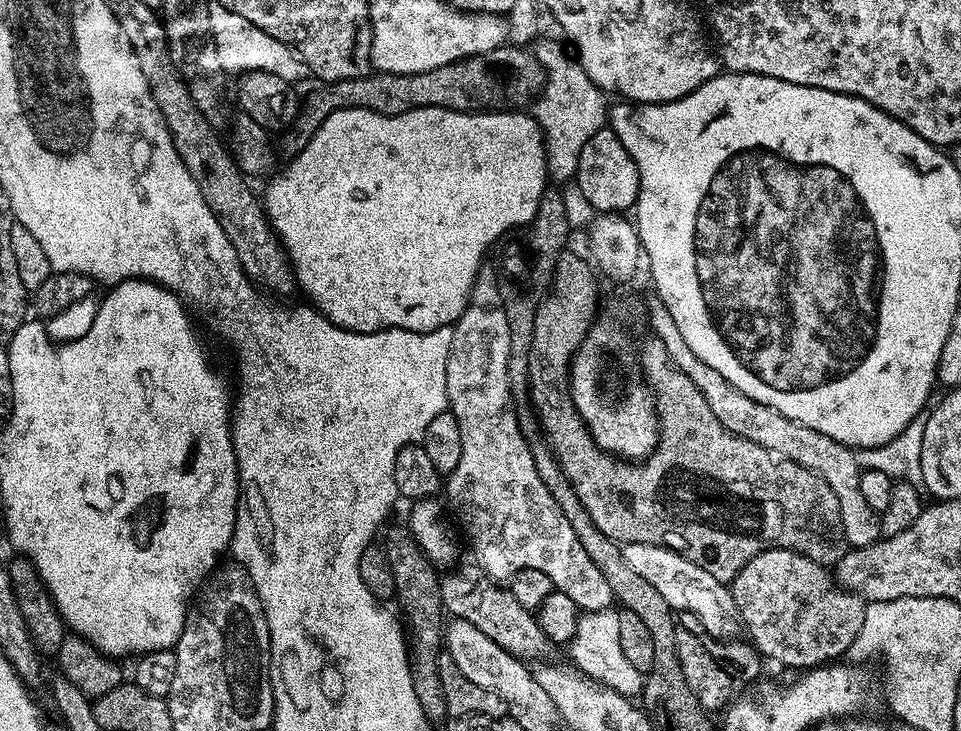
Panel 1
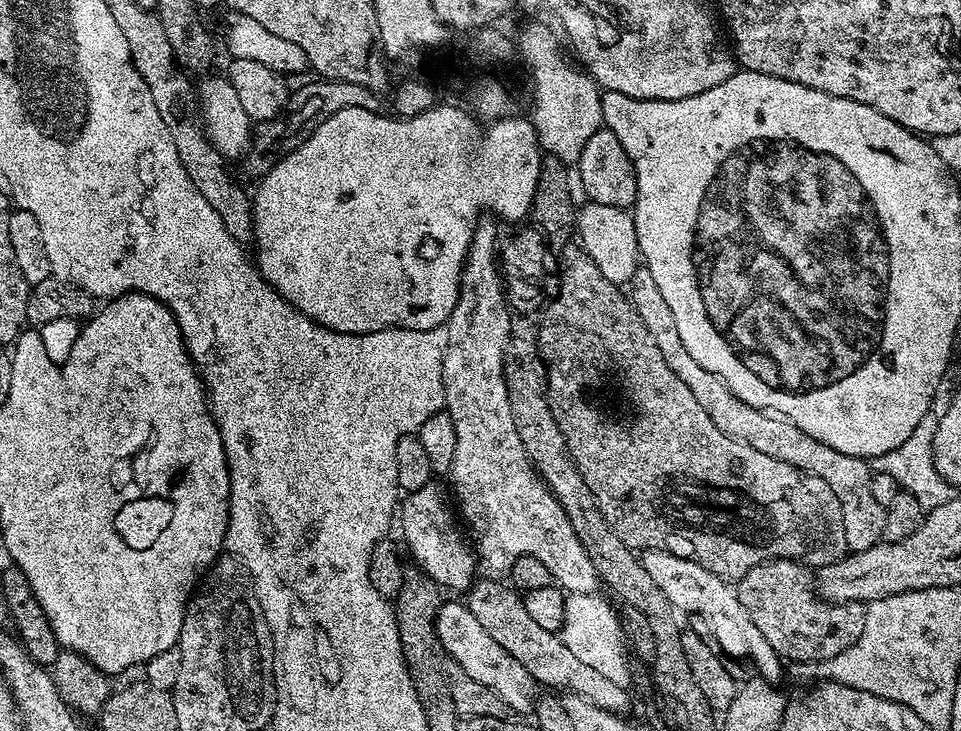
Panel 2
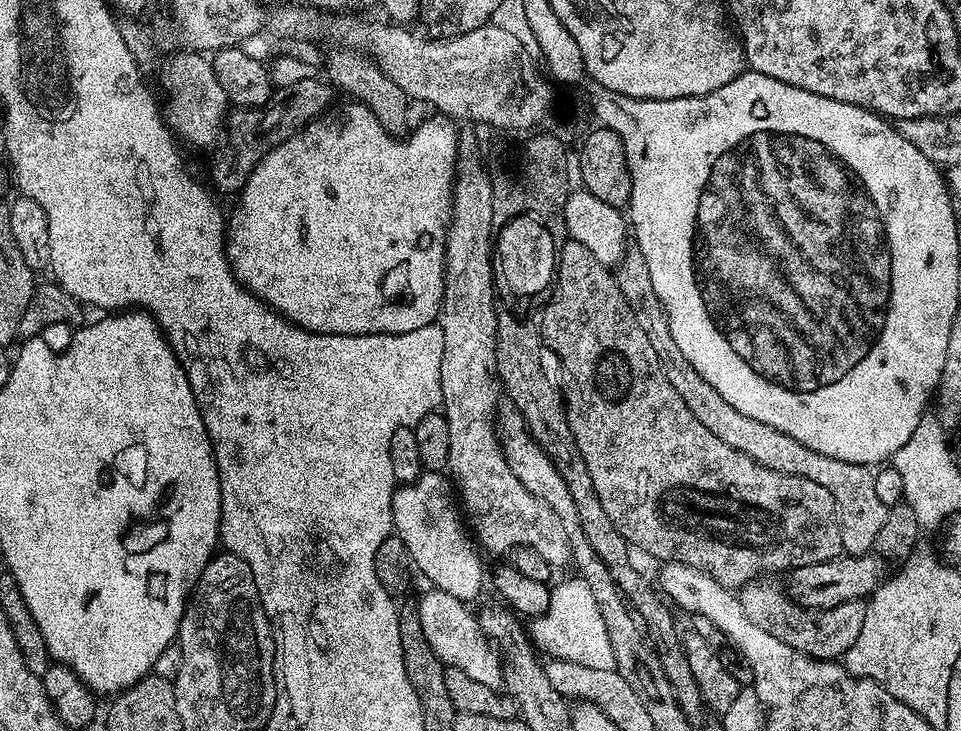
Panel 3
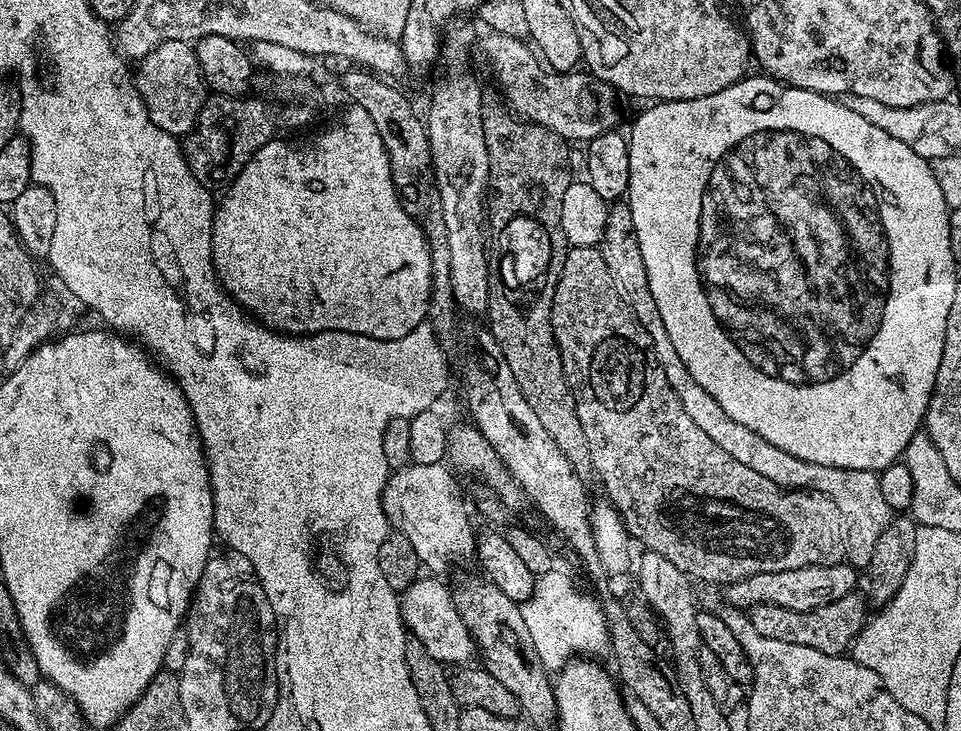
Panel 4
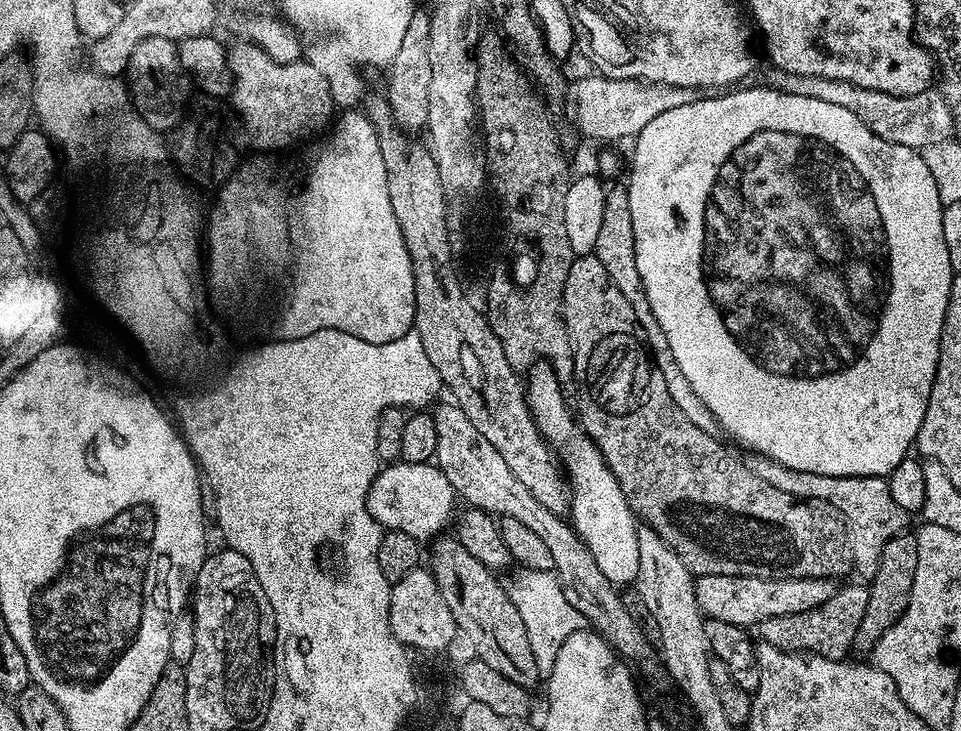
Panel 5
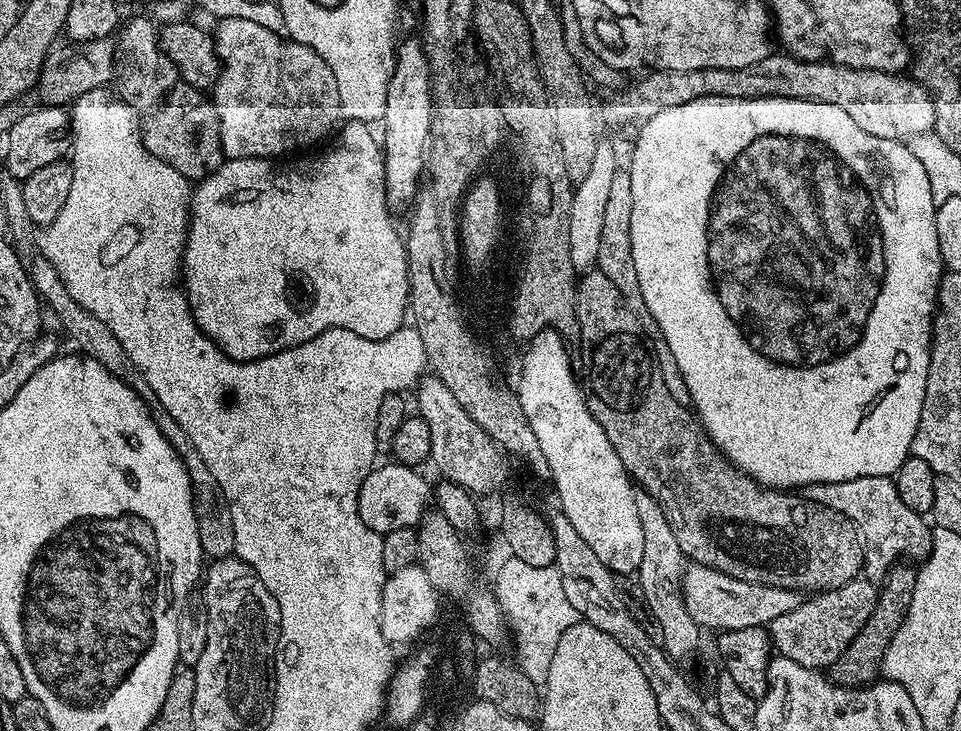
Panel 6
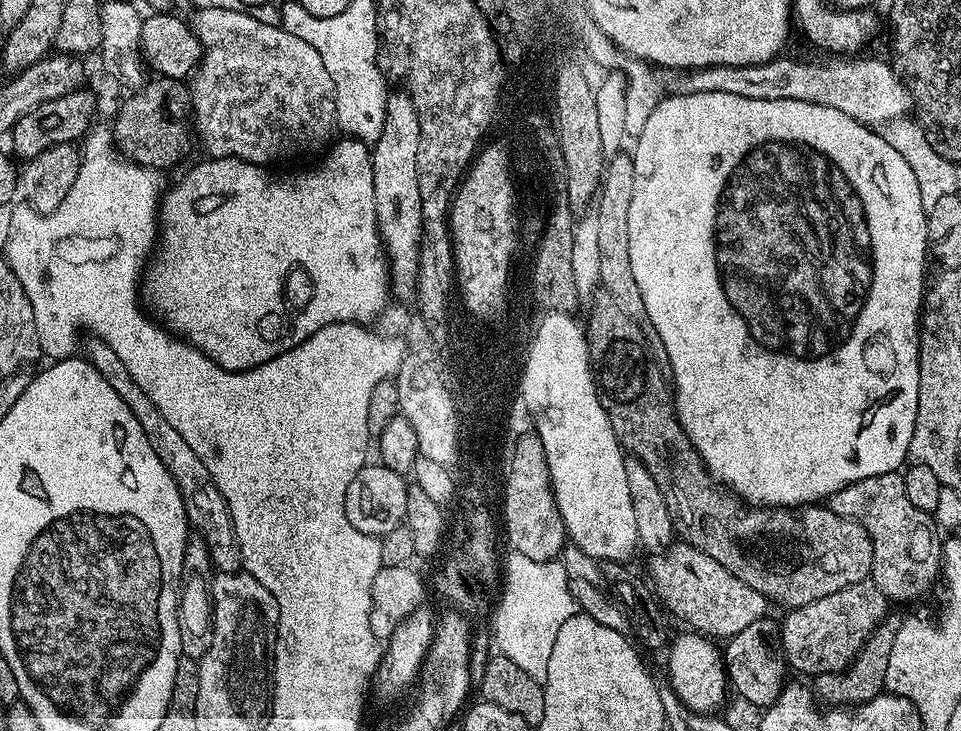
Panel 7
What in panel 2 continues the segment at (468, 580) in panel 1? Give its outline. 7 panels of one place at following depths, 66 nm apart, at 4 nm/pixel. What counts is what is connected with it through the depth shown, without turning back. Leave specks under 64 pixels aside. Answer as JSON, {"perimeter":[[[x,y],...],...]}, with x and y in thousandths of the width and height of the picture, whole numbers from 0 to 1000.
{"perimeter":[[[499,791],[485,811],[489,840],[497,845],[497,852],[506,862],[506,867],[510,867],[510,873],[514,873],[514,878],[518,878],[518,884],[522,884],[527,895],[543,906],[543,911],[554,923],[559,937],[567,936],[570,940],[567,943],[600,952],[632,974],[652,975],[652,969],[658,963],[657,955],[653,953],[655,943],[643,933],[635,933],[635,927],[610,911],[610,906],[604,904],[587,882],[587,877],[580,866],[564,862],[564,856],[560,856],[560,851],[556,851],[556,845],[552,845],[552,839],[547,836],[544,814],[528,798],[524,798],[525,800],[520,798],[524,796],[516,791]]]}

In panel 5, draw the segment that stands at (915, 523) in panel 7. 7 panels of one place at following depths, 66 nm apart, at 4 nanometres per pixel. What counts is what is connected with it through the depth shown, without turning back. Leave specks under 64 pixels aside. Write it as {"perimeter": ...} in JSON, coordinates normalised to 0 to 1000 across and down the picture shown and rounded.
{"perimeter":[[[790,621],[775,622],[773,632],[776,643],[801,659],[801,665],[814,670],[814,676],[822,676],[829,684],[854,684],[866,689],[888,724],[889,721],[895,722],[895,733],[899,739],[890,740],[887,756],[890,787],[899,788],[895,791],[906,791],[909,780],[914,780],[914,763],[922,741],[926,741],[926,736],[942,726],[944,717],[941,715],[947,711],[946,702],[940,700],[934,687],[926,681],[926,665],[919,651],[865,651],[864,648],[822,643],[822,637],[814,637],[814,632],[798,628]]]}

